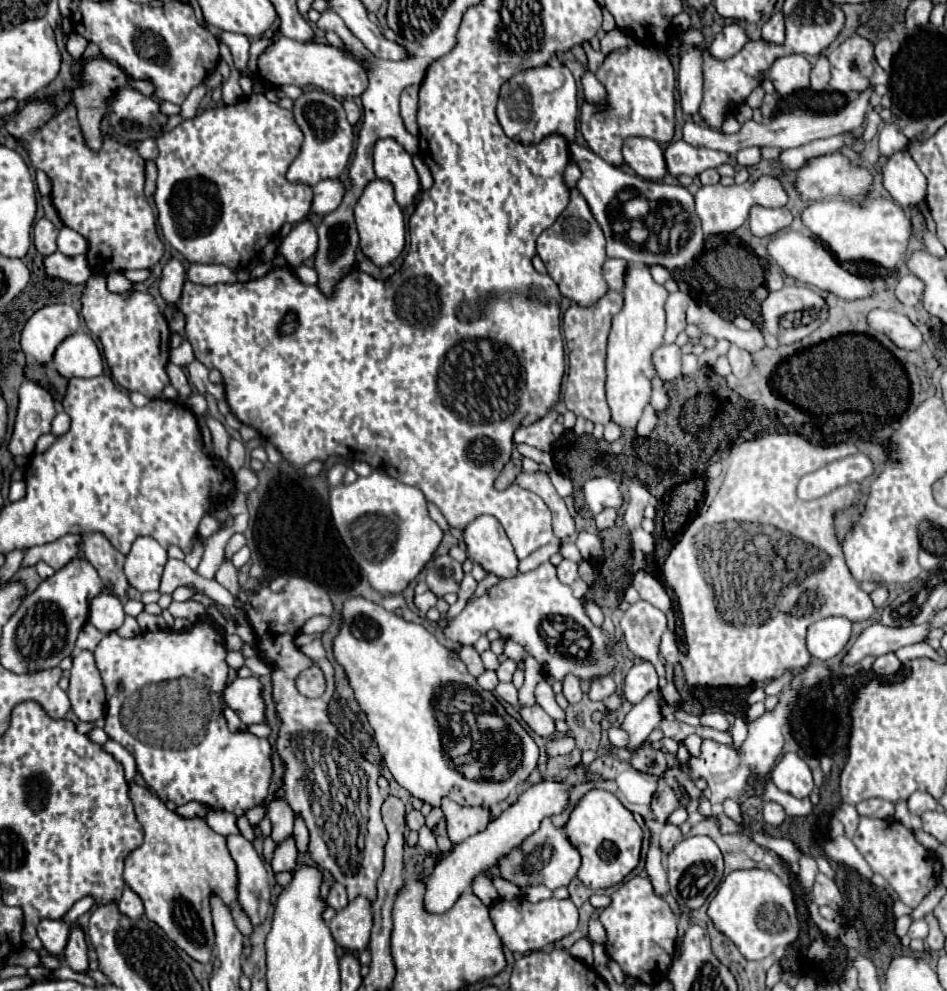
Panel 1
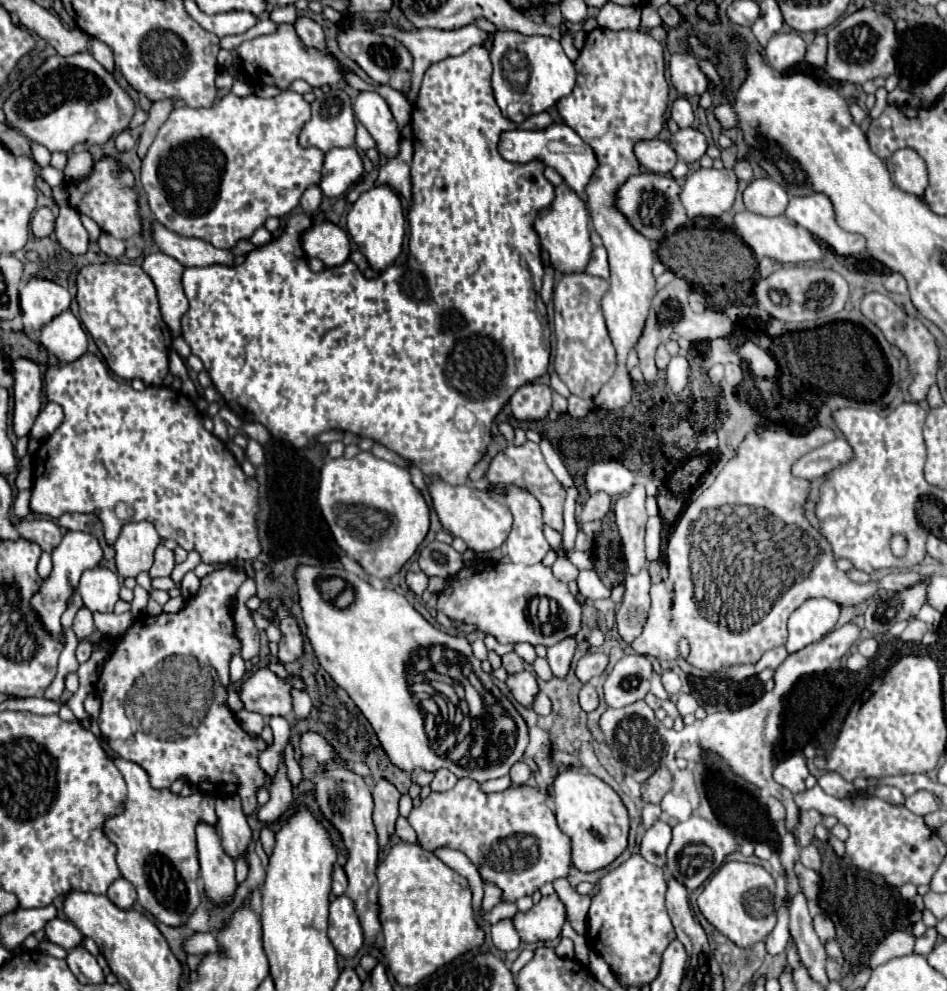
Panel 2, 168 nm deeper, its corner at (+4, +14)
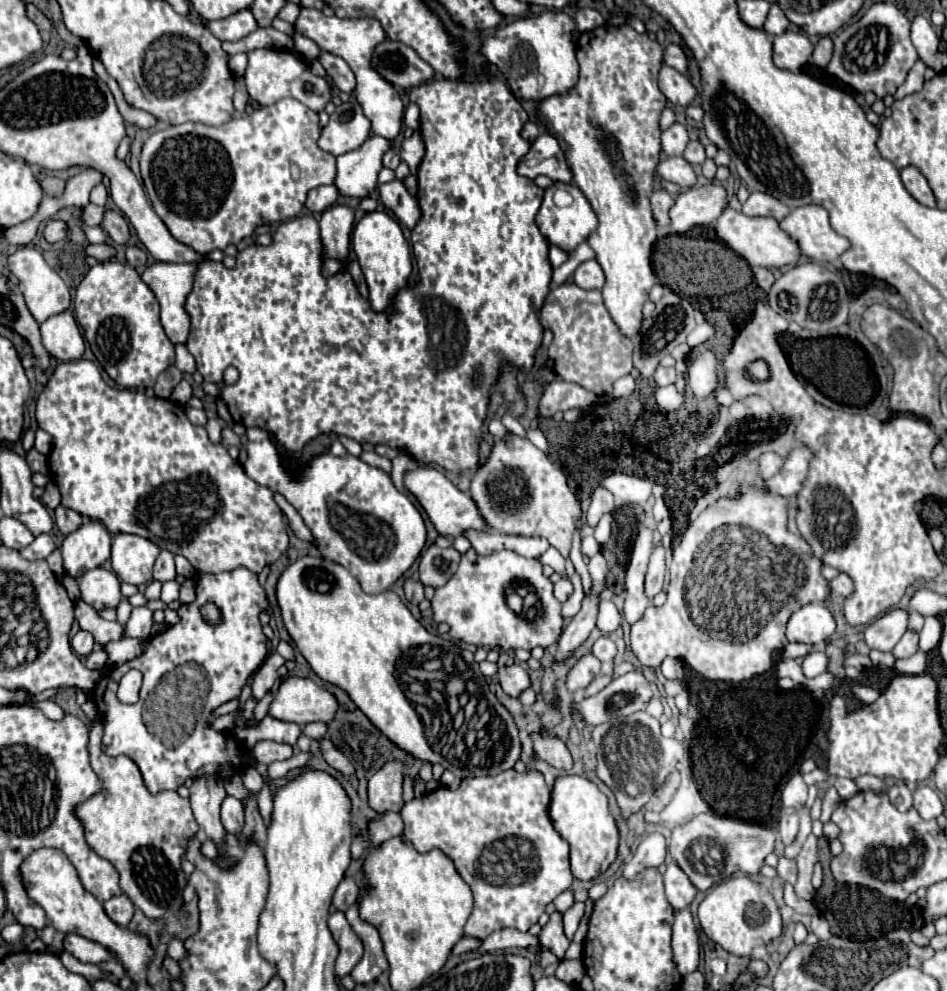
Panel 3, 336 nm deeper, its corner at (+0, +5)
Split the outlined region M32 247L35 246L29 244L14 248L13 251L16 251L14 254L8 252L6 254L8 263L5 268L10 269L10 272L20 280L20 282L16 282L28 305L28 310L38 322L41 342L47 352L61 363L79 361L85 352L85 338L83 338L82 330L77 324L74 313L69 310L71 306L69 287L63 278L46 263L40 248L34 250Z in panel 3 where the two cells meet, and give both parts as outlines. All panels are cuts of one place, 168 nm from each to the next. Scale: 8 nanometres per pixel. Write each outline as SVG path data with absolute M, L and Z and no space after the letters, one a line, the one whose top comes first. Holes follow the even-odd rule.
M32 244L14 248L14 254L8 252L8 263L5 266L6 270L10 269L10 272L18 278L16 281L21 294L24 296L25 302L38 325L46 321L47 318L53 314L60 314L70 309L71 294L69 287L65 284L64 280L54 269L46 263L46 259L41 254L40 248L34 250L35 247Z
M70 310L53 314L39 324L41 342L61 363L79 361L84 355L85 338Z

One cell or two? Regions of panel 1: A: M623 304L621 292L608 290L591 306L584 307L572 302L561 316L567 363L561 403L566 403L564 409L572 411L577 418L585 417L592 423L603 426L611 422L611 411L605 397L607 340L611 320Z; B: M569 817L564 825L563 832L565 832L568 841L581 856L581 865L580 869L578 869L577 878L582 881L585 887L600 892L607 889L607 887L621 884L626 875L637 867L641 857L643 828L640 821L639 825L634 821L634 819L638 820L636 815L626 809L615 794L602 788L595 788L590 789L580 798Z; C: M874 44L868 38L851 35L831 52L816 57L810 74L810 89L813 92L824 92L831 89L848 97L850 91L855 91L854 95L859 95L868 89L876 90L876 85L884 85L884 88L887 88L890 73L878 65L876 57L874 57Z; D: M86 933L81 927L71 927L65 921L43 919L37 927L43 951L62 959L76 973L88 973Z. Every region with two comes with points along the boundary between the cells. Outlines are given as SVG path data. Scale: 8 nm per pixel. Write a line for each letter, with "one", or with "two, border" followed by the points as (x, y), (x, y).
A: one
B: one
C: two, border (827, 54), (826, 58), (830, 74), (829, 88)
D: two, border (72, 927), (67, 943), (62, 951), (62, 958)

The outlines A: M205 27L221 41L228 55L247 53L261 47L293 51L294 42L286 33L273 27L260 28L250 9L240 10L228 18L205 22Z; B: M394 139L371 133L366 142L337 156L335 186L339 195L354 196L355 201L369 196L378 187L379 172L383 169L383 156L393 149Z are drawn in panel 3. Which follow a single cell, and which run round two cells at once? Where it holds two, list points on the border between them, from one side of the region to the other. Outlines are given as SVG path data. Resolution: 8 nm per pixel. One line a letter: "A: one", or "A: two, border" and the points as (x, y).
A: two, border (259, 27), (239, 39), (221, 41)
B: one

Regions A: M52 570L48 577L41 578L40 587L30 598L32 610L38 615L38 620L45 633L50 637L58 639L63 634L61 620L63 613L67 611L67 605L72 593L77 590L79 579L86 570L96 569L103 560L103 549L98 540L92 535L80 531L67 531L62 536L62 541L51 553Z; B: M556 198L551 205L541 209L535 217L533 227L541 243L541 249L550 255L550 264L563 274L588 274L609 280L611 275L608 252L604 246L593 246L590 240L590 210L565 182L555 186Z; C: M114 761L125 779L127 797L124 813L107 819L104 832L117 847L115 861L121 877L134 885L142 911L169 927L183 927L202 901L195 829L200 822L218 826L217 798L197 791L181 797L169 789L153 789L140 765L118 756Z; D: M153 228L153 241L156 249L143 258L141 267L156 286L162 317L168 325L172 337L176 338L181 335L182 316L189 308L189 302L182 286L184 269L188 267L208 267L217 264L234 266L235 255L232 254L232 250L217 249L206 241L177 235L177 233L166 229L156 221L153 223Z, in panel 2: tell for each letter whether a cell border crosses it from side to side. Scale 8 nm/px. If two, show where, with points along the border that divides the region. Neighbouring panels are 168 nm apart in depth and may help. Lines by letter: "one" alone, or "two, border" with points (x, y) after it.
A: one
B: two, border (595, 246), (587, 262), (586, 271)
C: one
D: two, border (156, 249), (158, 248), (173, 256), (185, 267)

